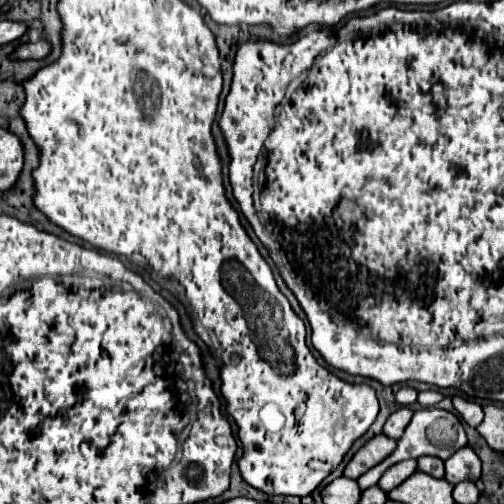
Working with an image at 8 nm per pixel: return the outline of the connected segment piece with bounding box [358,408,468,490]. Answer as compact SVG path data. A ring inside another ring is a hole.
M422 408L418 412L414 412L414 418L412 422L408 424L404 436L398 440L398 448L384 460L380 462L376 468L368 470L364 476L358 478L358 486L362 490L370 488L370 486L376 486L380 476L392 466L392 464L398 464L402 460L408 460L408 458L420 458L420 456L438 456L442 460L448 460L456 450L464 448L468 444L468 438L466 438L466 432L464 432L464 426L462 422L452 414L452 412L446 412L446 410L440 410L440 408Z

